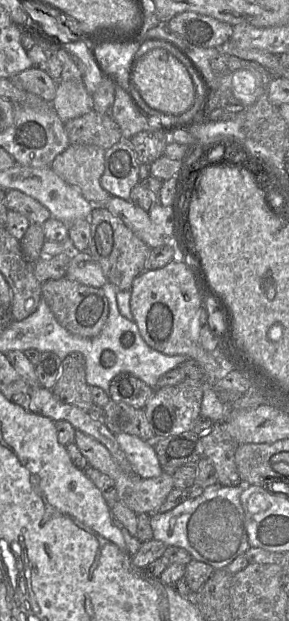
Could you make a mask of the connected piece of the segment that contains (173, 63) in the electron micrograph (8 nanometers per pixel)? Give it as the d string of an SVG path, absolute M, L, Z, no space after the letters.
M155 48L138 58L134 62L131 79L143 100L162 113L181 115L194 104L196 88L187 67L165 49Z

